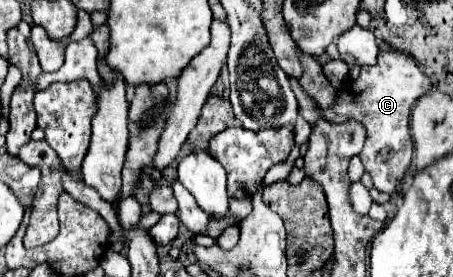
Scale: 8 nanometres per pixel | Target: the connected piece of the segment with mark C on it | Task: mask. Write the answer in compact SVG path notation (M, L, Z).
M389 50L379 52L375 66L367 66L367 88L363 92L349 94L347 90L339 92L339 100L331 110L335 114L345 116L347 120L361 122L369 136L366 137L365 146L360 152L360 159L365 172L371 176L375 188L379 192L393 194L397 188L397 180L401 182L405 170L413 158L413 142L409 134L409 114L413 102L431 90L431 78L423 74L417 62L403 52Z

